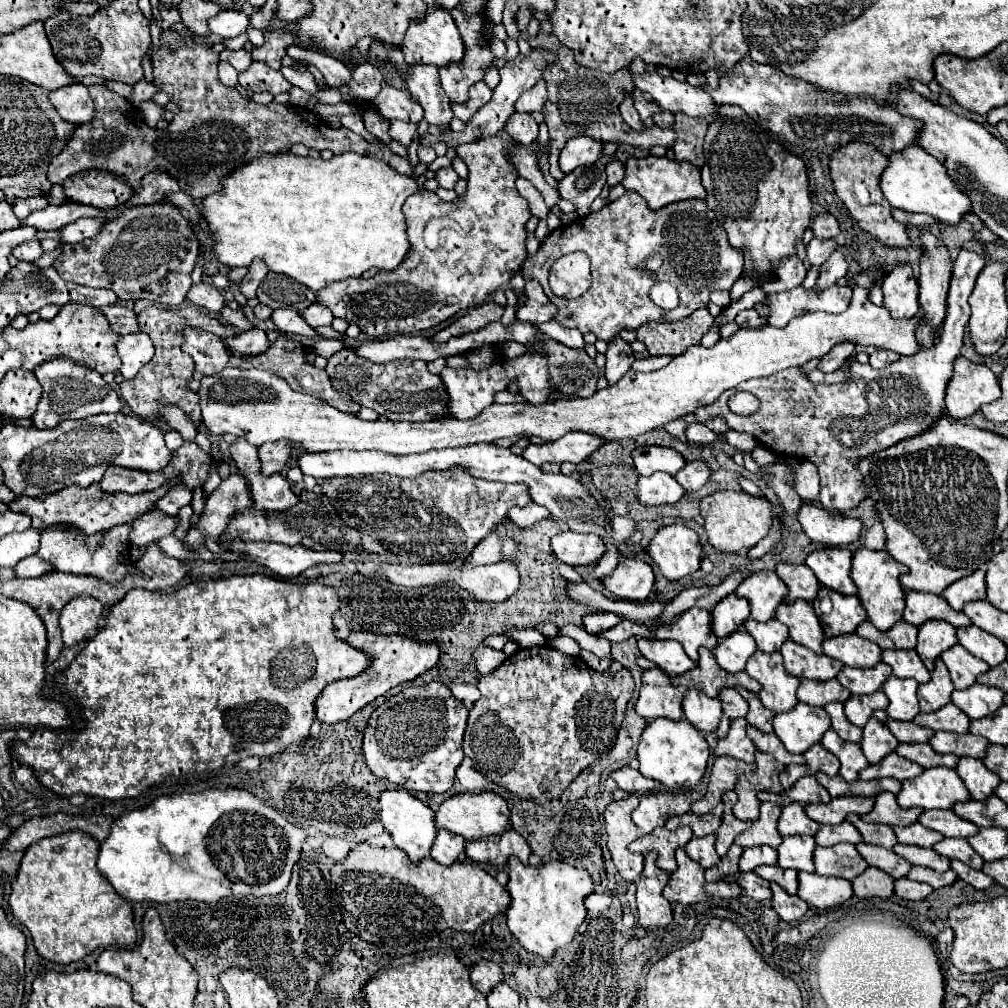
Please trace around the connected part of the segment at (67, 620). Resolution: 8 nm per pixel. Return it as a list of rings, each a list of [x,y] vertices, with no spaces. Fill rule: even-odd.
[[[81,594],[71,598],[61,610],[61,636],[65,646],[81,644],[91,632],[95,634],[99,628],[99,620],[103,616],[101,600]]]

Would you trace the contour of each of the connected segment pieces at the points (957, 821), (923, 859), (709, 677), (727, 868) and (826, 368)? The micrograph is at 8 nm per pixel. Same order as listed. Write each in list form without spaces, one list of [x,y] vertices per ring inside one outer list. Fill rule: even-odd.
[[[933,810],[933,812],[923,812],[919,820],[925,828],[935,830],[943,836],[951,838],[969,838],[979,832],[979,826],[975,826],[969,820],[959,818],[953,810]]]
[[[897,844],[893,850],[901,858],[909,860],[913,866],[925,866],[935,872],[949,870],[949,858],[937,854],[935,850],[927,850],[927,848],[919,848],[919,846],[903,846],[903,844]]]
[[[707,648],[699,650],[699,664],[695,670],[689,670],[683,676],[671,678],[673,684],[683,684],[687,688],[697,688],[703,690],[707,696],[715,698],[723,688],[735,688],[739,686],[737,676],[727,674],[725,670],[719,668],[717,660],[713,658],[713,652]]]
[[[733,844],[733,846],[729,848],[729,852],[721,858],[719,864],[715,864],[715,866],[709,868],[709,870],[705,870],[705,878],[707,878],[709,882],[719,882],[719,880],[725,878],[725,876],[737,874],[737,872],[739,872],[739,858],[741,858],[741,854],[743,854],[743,848],[737,846],[737,844]]]
[[[845,342],[845,344],[839,344],[837,348],[833,348],[829,354],[825,354],[819,364],[817,364],[817,370],[821,372],[835,372],[837,368],[841,368],[845,364],[845,360],[853,354],[853,344]]]

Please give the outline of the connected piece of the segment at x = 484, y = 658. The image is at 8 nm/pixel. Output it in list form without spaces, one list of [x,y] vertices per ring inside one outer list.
[[[483,644],[483,646],[477,646],[473,650],[473,658],[477,664],[477,672],[483,676],[483,674],[493,672],[497,666],[501,666],[505,660],[505,654],[501,650],[493,650],[493,648]]]

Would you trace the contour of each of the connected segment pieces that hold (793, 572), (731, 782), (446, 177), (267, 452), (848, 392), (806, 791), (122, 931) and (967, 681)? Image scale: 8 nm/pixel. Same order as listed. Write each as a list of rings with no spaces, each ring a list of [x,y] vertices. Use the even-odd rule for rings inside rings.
[[[779,564],[775,572],[789,588],[789,596],[785,600],[787,604],[793,604],[795,600],[813,602],[817,598],[817,592],[819,592],[821,584],[815,580],[809,566],[805,566],[805,564],[801,564],[801,566],[797,566],[797,564]]]
[[[717,758],[713,768],[711,768],[711,780],[709,780],[709,788],[707,788],[707,794],[695,802],[691,806],[691,812],[703,816],[703,814],[709,814],[719,802],[721,802],[721,796],[727,792],[727,790],[733,790],[735,788],[735,782],[741,774],[747,774],[755,768],[755,764],[747,764],[747,762],[739,762],[739,760],[733,760],[733,758]]]
[[[449,166],[449,168],[441,168],[441,170],[437,170],[437,172],[435,172],[435,180],[437,180],[437,184],[439,184],[441,188],[451,190],[451,188],[455,188],[459,176],[457,176],[457,172]]]
[[[277,440],[277,442],[269,442],[269,444],[263,444],[261,448],[261,462],[263,462],[263,468],[261,472],[263,474],[275,474],[275,472],[281,472],[289,458],[291,456],[297,456],[301,454],[303,450],[297,448],[293,442],[289,440]]]
[[[967,250],[959,252],[957,260],[953,262],[953,278],[951,278],[951,288],[949,288],[949,296],[947,296],[947,314],[945,314],[943,328],[941,328],[941,340],[937,344],[933,344],[933,348],[919,352],[917,356],[901,356],[897,362],[885,366],[883,370],[875,370],[869,364],[859,364],[857,360],[853,360],[851,362],[853,376],[849,382],[843,382],[843,384],[813,386],[807,380],[805,372],[801,372],[801,368],[777,372],[777,376],[769,376],[769,378],[753,378],[753,380],[741,382],[733,390],[723,392],[713,404],[709,404],[705,408],[697,408],[697,412],[695,412],[697,422],[703,424],[709,418],[721,416],[727,420],[729,428],[753,434],[759,444],[773,448],[783,456],[799,456],[799,458],[811,460],[819,468],[819,474],[821,474],[819,500],[827,510],[845,512],[845,510],[859,506],[867,498],[867,490],[863,486],[863,476],[861,476],[857,464],[863,458],[873,456],[875,452],[887,450],[905,438],[915,438],[919,434],[925,434],[929,428],[935,426],[935,422],[945,412],[945,388],[949,384],[949,380],[953,378],[953,362],[961,352],[965,326],[971,316],[967,298],[969,298],[983,266],[985,266],[985,260],[981,260],[981,256],[977,256],[975,252],[967,252]],[[741,390],[755,394],[761,402],[761,406],[751,416],[739,416],[739,414],[731,412],[731,408],[727,404],[729,398]]]
[[[803,776],[793,788],[785,790],[783,794],[771,794],[771,792],[759,792],[757,796],[761,802],[773,802],[779,806],[787,806],[791,802],[801,804],[827,804],[831,800],[829,792],[815,780],[815,776]]]
[[[65,832],[33,844],[11,884],[9,906],[31,932],[37,952],[51,962],[75,962],[99,946],[131,946],[137,940],[133,908],[97,870],[99,842],[85,832]]]
[[[955,644],[953,648],[949,648],[949,652],[941,654],[941,660],[945,662],[945,666],[951,672],[951,680],[955,684],[957,690],[965,690],[971,684],[975,684],[979,674],[989,672],[989,664],[985,664],[983,660],[977,660],[973,656],[969,656],[969,652],[965,652],[965,648],[961,648],[959,644]]]

